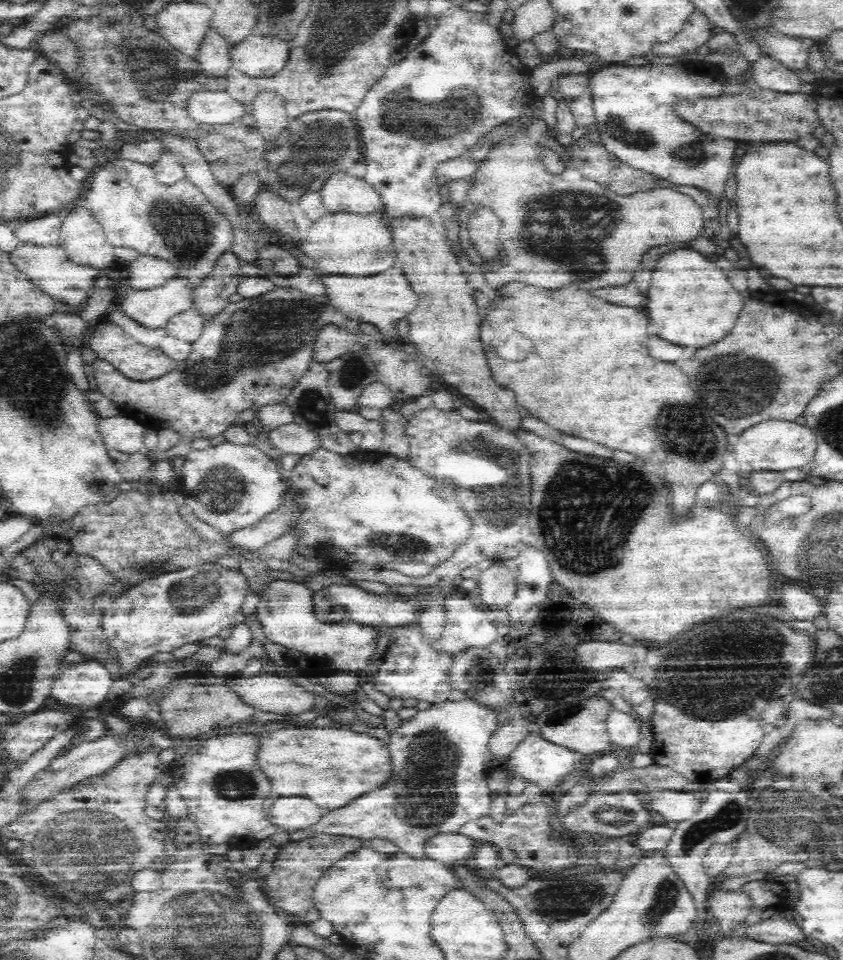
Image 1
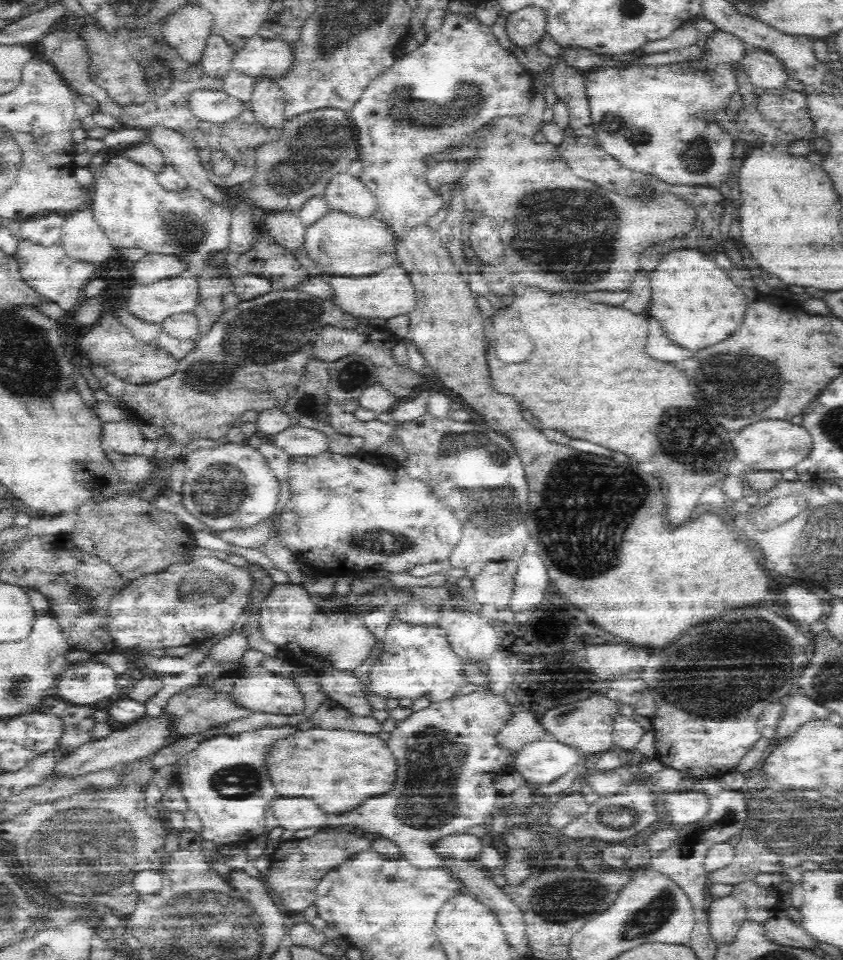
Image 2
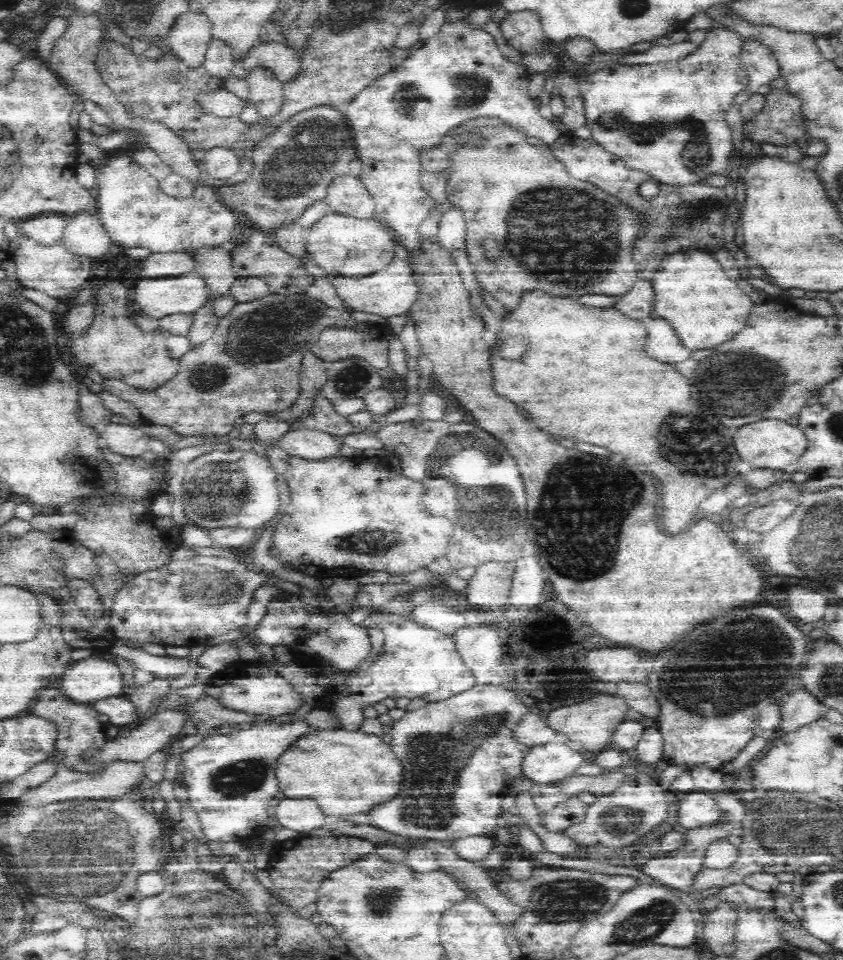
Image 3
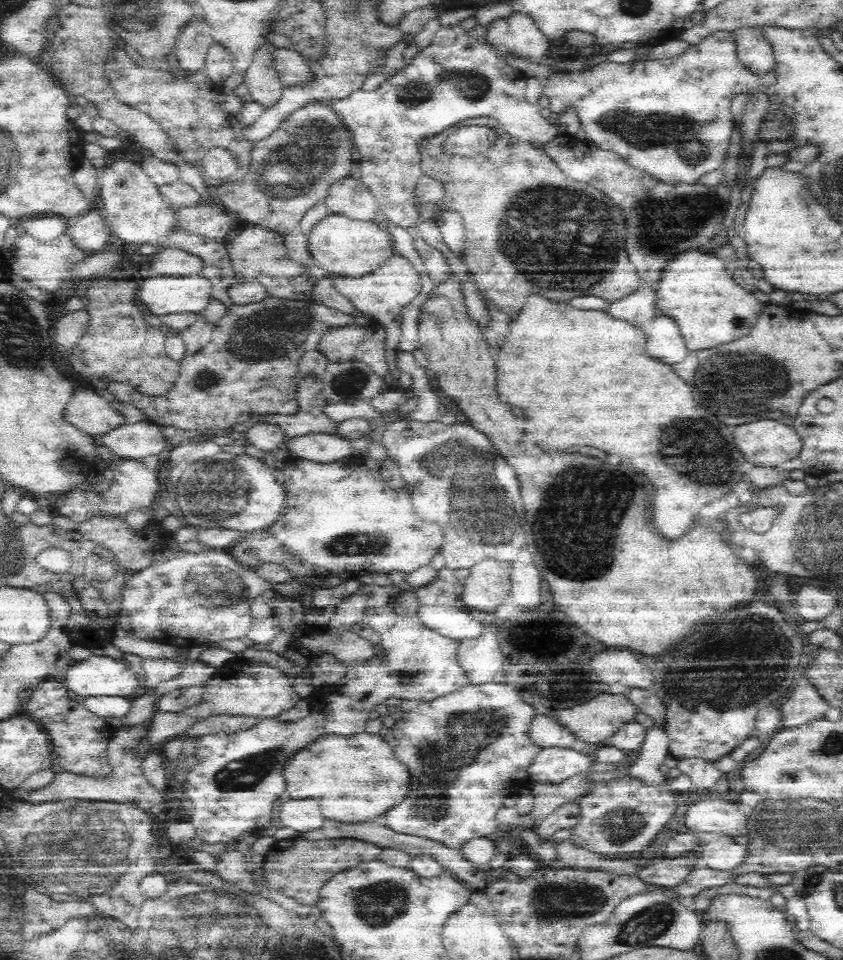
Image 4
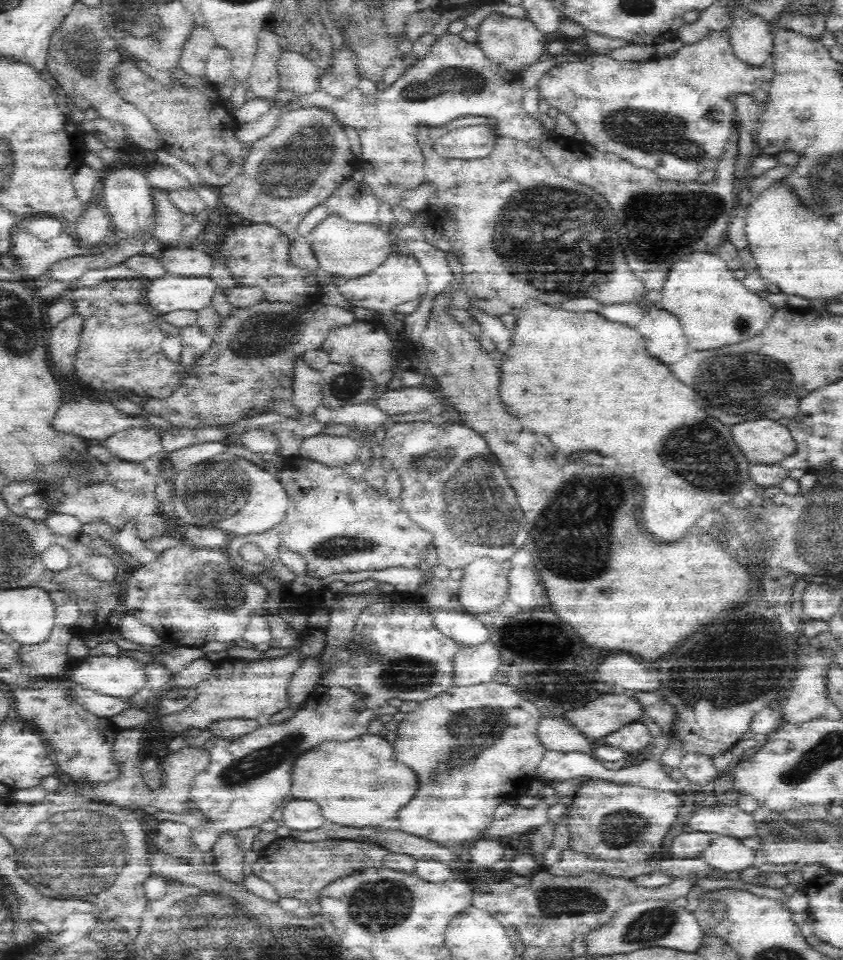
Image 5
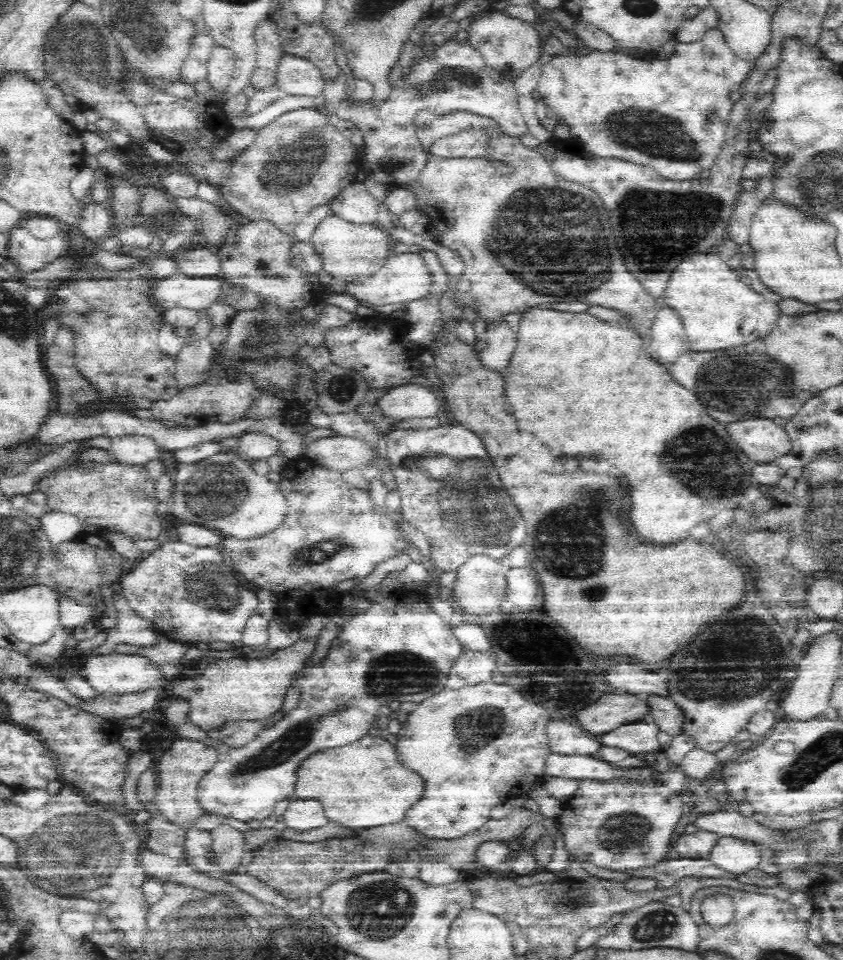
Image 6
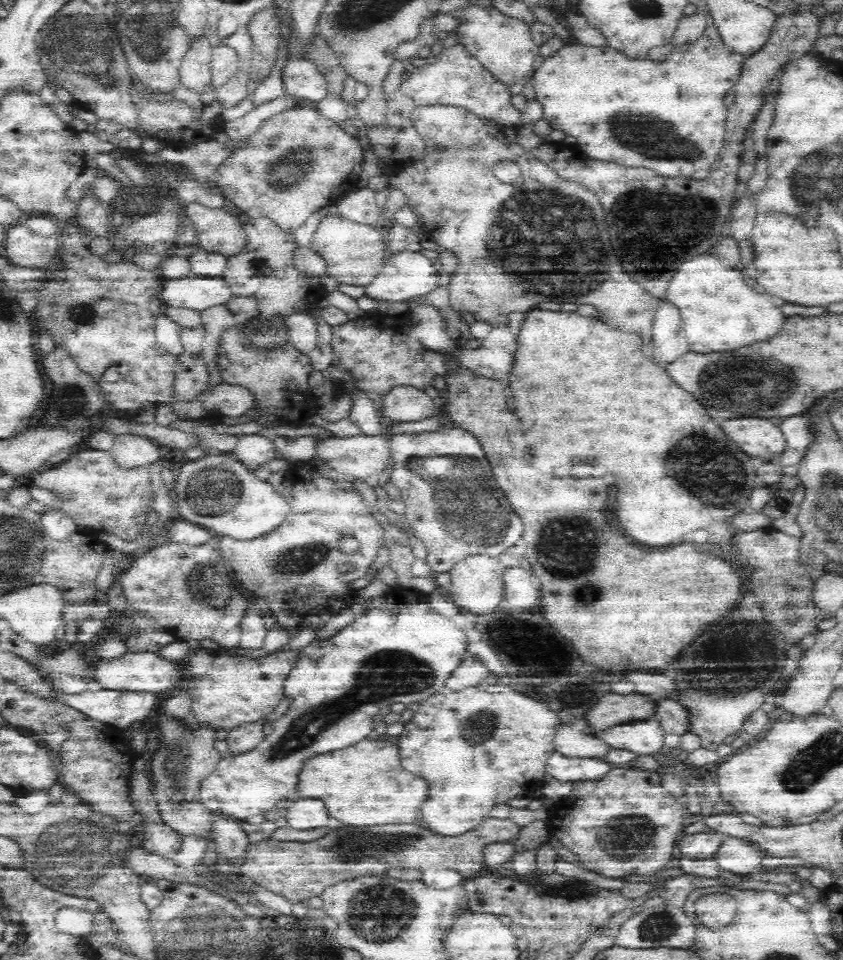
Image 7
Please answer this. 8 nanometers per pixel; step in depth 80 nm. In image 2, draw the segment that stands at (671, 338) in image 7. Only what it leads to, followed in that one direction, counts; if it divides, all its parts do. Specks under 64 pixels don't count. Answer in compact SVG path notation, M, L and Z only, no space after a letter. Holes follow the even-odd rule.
M654 318L648 320L648 330L650 330L650 334L648 334L646 352L648 352L654 360L674 364L674 362L680 362L680 360L684 360L684 358L694 356L694 352L690 352L690 350L686 350L686 348L682 348L682 346L678 346L678 344L674 344L674 342L670 342L670 340L662 334L662 330L660 330L658 322L654 322Z

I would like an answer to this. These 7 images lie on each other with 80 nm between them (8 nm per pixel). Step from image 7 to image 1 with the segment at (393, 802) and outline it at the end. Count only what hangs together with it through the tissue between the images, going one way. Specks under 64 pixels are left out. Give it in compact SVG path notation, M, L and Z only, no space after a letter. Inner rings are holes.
M289 728L253 734L257 751L255 763L280 797L309 799L324 810L336 810L374 788L384 786L391 775L389 750L385 743L360 728Z

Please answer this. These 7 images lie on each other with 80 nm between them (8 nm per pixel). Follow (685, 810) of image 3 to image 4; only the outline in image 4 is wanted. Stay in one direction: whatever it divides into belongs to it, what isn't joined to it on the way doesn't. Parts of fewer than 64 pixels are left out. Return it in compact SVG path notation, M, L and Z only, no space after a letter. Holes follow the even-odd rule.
M708 796L696 798L686 806L684 826L690 832L720 833L728 837L746 836L745 810L738 804L712 800Z

